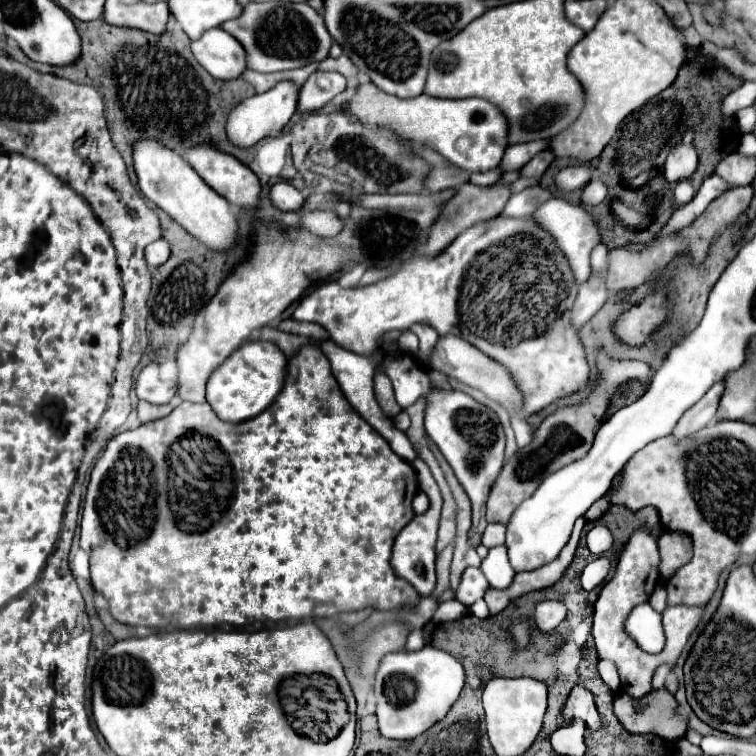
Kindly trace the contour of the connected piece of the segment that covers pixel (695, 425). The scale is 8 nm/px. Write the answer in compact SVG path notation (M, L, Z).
M723 381L715 383L689 411L683 413L683 417L679 419L673 435L675 437L687 437L687 435L697 433L699 429L707 427L709 423L713 423L717 407L719 407L719 399L723 395L723 389L725 389Z

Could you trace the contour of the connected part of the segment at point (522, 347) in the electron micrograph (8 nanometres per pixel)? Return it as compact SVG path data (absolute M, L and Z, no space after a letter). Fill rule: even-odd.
M493 217L491 221L477 223L463 231L439 257L417 257L405 263L403 269L367 287L339 287L337 281L321 283L311 295L301 299L293 313L297 321L313 321L323 325L331 339L357 353L371 355L377 349L377 339L393 329L407 331L415 323L427 323L441 335L459 335L479 351L487 353L491 359L503 363L511 373L517 389L523 393L525 417L549 407L557 399L569 397L589 383L589 365L585 359L585 349L579 337L579 329L571 325L571 305L577 297L577 283L573 279L567 259L557 249L551 235L535 225L535 221L513 219L513 217Z

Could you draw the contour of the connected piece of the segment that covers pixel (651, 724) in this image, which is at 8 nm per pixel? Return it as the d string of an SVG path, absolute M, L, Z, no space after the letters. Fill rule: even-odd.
M653 691L643 701L643 707L645 709L641 709L639 713L635 711L629 695L617 695L615 715L629 733L653 733L669 741L681 739L685 735L685 717L675 715L677 701L669 691Z

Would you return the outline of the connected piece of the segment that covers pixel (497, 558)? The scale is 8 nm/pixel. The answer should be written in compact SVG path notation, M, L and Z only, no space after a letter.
M499 545L489 549L489 555L481 563L481 571L485 573L493 589L507 589L515 577L515 571L511 569L507 559L507 547Z

